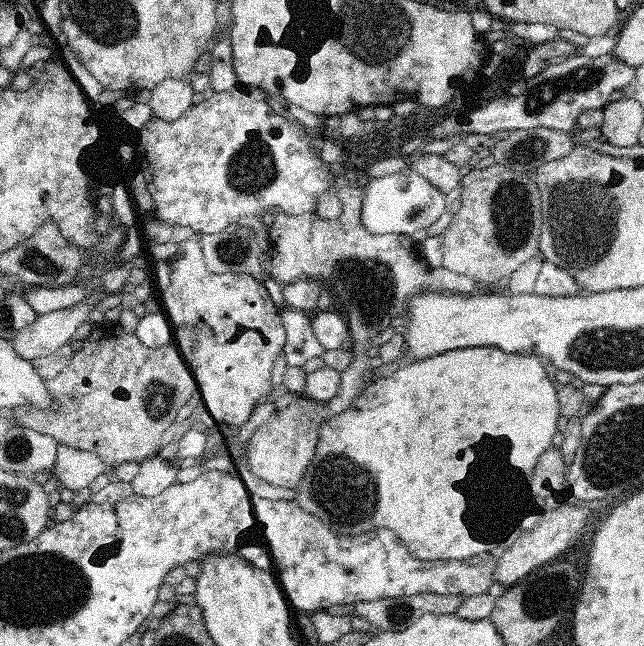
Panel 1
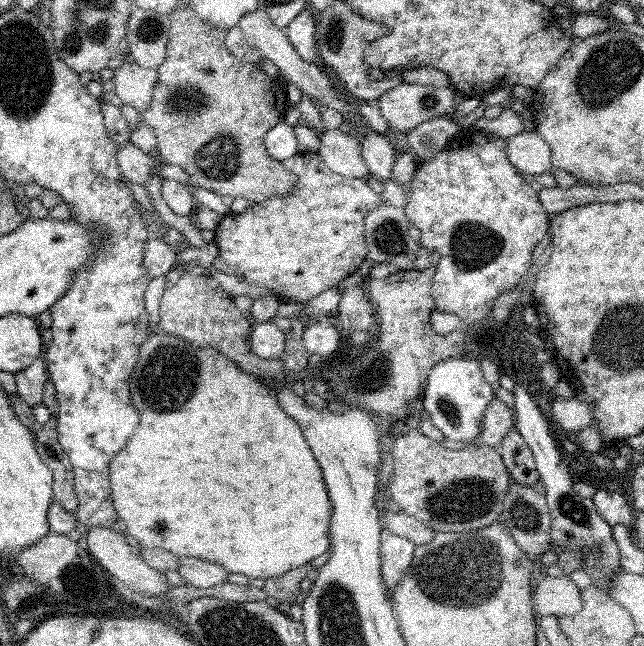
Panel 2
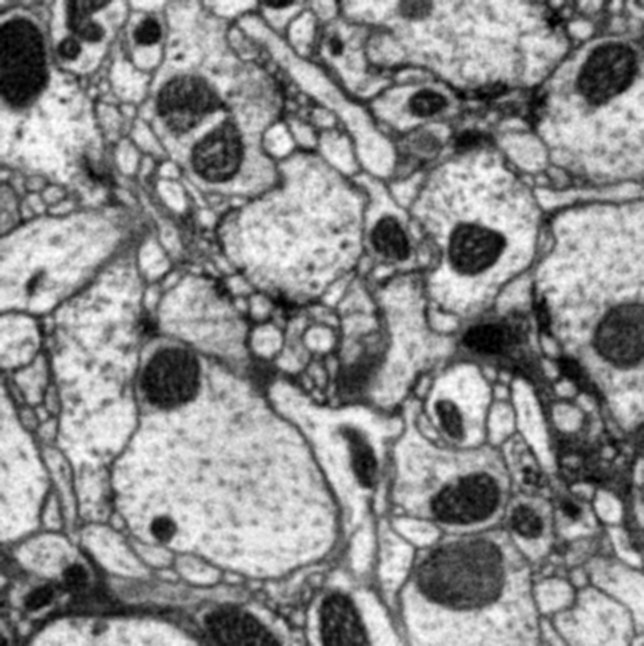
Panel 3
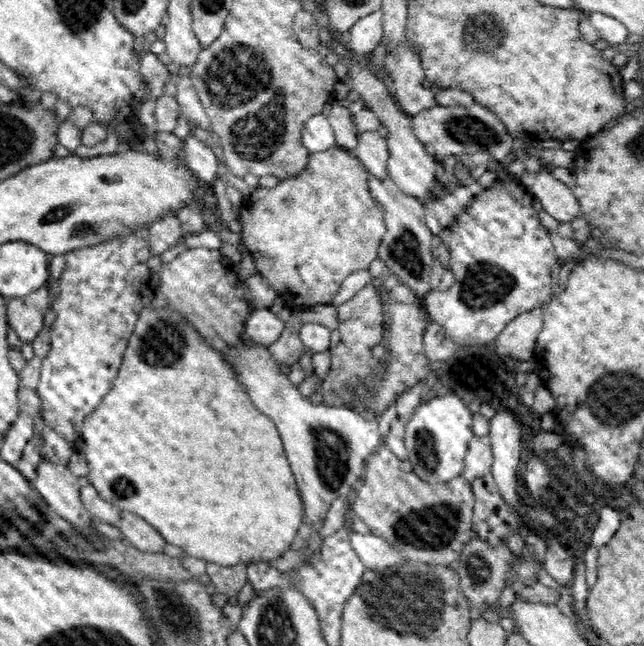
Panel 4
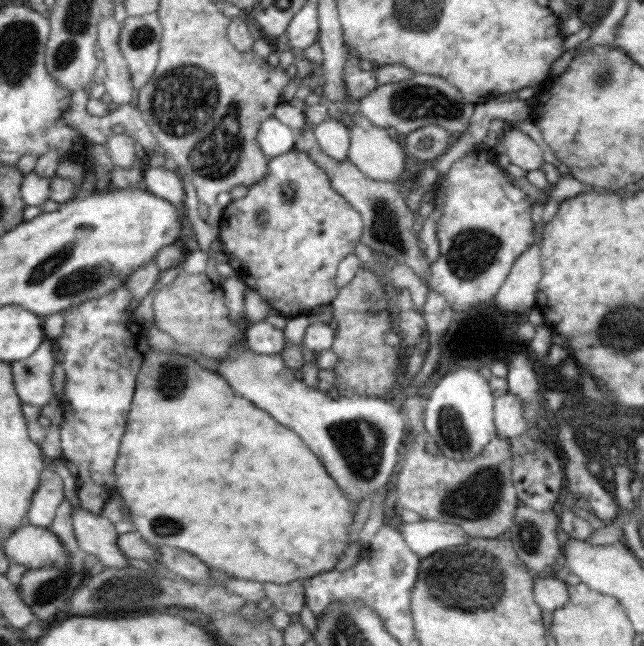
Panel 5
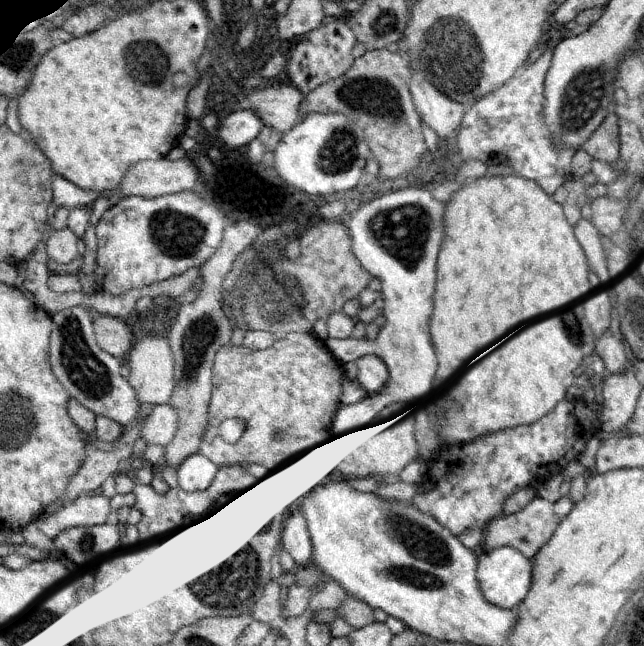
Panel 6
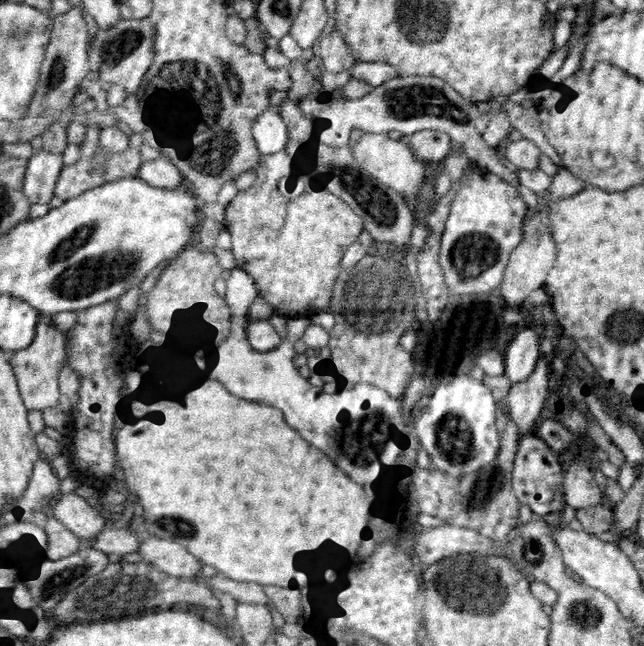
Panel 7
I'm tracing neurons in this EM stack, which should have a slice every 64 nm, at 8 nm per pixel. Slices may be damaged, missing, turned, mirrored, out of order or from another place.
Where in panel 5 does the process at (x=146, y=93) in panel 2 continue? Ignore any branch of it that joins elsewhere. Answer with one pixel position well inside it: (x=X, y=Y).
(x=119, y=84)

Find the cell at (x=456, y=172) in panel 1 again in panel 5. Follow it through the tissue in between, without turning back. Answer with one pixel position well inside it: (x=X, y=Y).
(x=509, y=410)

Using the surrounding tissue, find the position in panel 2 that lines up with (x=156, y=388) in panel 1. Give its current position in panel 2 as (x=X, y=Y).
(x=229, y=156)

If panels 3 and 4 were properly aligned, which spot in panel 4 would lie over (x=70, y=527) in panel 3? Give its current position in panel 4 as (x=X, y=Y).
(x=31, y=467)

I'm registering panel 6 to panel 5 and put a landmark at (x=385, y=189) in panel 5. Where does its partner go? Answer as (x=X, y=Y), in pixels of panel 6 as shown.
(x=176, y=348)

